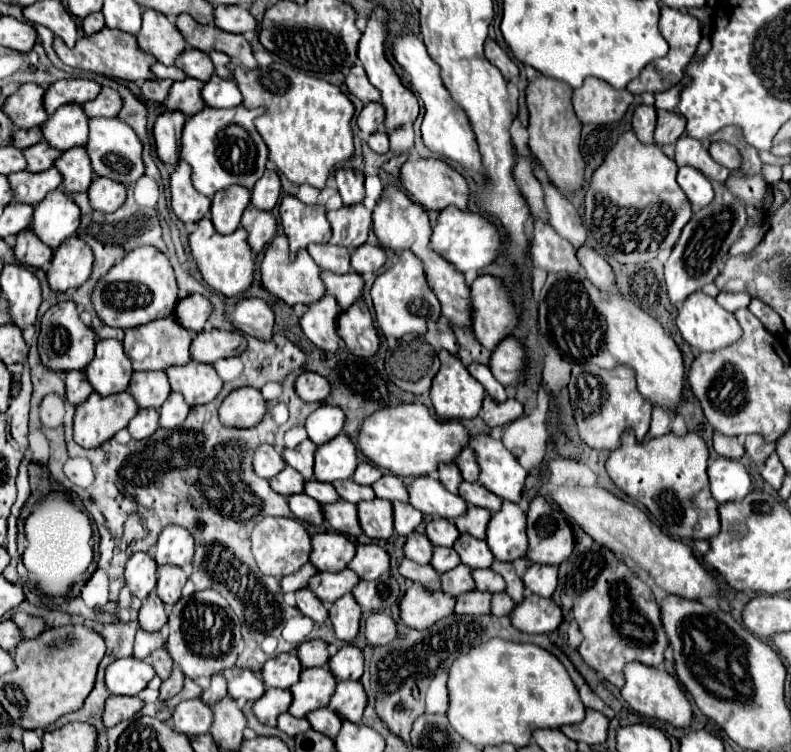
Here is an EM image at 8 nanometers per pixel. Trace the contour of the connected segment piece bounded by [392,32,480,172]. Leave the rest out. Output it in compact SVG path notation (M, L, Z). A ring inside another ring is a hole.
M402 32L392 40L392 54L394 54L394 60L402 66L402 70L410 76L412 90L424 102L424 110L426 110L424 112L424 122L422 122L422 140L424 140L424 144L432 152L436 152L440 156L446 156L454 162L460 162L462 166L466 166L474 172L480 172L480 152L478 152L478 146L476 146L472 126L470 126L464 110L450 98L448 90L444 88L444 84L440 80L440 68L428 56L424 42L414 34L404 34Z

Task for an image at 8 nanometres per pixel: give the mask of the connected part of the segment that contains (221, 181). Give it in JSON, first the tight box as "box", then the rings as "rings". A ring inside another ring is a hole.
{"box":[180,106,268,198],"rings":[[[206,106],[204,110],[186,120],[182,130],[180,160],[190,164],[192,184],[196,190],[206,194],[208,198],[232,184],[252,190],[256,180],[264,174],[268,156],[268,148],[264,146],[264,140],[254,128],[254,118],[262,112],[264,108],[248,110],[244,106],[236,106],[228,110],[216,110]]]}

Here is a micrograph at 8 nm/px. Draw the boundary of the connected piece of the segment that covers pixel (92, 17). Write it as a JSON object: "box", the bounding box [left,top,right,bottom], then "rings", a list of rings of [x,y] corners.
{"box":[80,12,104,36],"rings":[[[92,12],[86,18],[82,18],[80,26],[82,26],[82,32],[86,36],[90,36],[90,34],[94,34],[94,32],[98,32],[98,30],[104,28],[104,16],[100,12]]]}

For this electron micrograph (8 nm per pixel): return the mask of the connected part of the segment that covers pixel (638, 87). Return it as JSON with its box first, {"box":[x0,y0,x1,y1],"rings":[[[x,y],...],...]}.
{"box":[628,6,700,96],"rings":[[[662,6],[660,24],[658,24],[658,26],[660,26],[660,34],[662,34],[664,40],[668,42],[670,50],[668,50],[668,54],[666,54],[664,58],[652,60],[652,62],[642,70],[642,74],[628,84],[628,90],[630,90],[634,96],[638,96],[638,94],[642,94],[642,92],[652,92],[652,94],[656,94],[656,92],[664,92],[664,90],[676,86],[676,84],[680,82],[680,78],[684,76],[684,72],[682,72],[684,66],[690,62],[692,54],[696,52],[696,46],[698,46],[698,40],[700,40],[700,22],[698,22],[692,14],[680,12],[680,10],[672,10],[672,8],[668,8],[668,6]]]}

